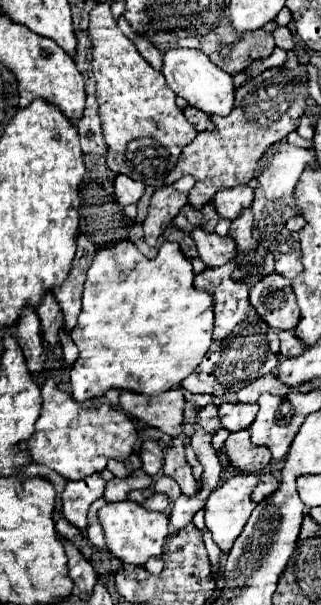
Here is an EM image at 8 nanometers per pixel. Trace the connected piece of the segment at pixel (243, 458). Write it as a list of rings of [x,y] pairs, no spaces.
[[[248,430],[232,432],[228,436],[228,440],[226,440],[226,456],[228,456],[230,464],[236,470],[240,470],[242,474],[262,472],[272,460],[268,448],[254,448],[250,444],[250,432]]]

